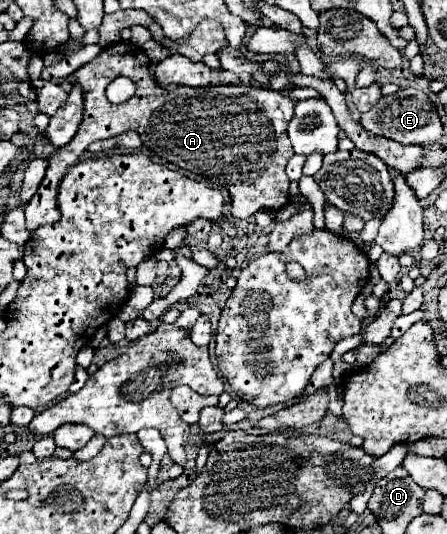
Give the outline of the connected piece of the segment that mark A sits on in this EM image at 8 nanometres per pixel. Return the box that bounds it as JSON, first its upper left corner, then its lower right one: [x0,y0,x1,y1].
[25,41,293,231]

